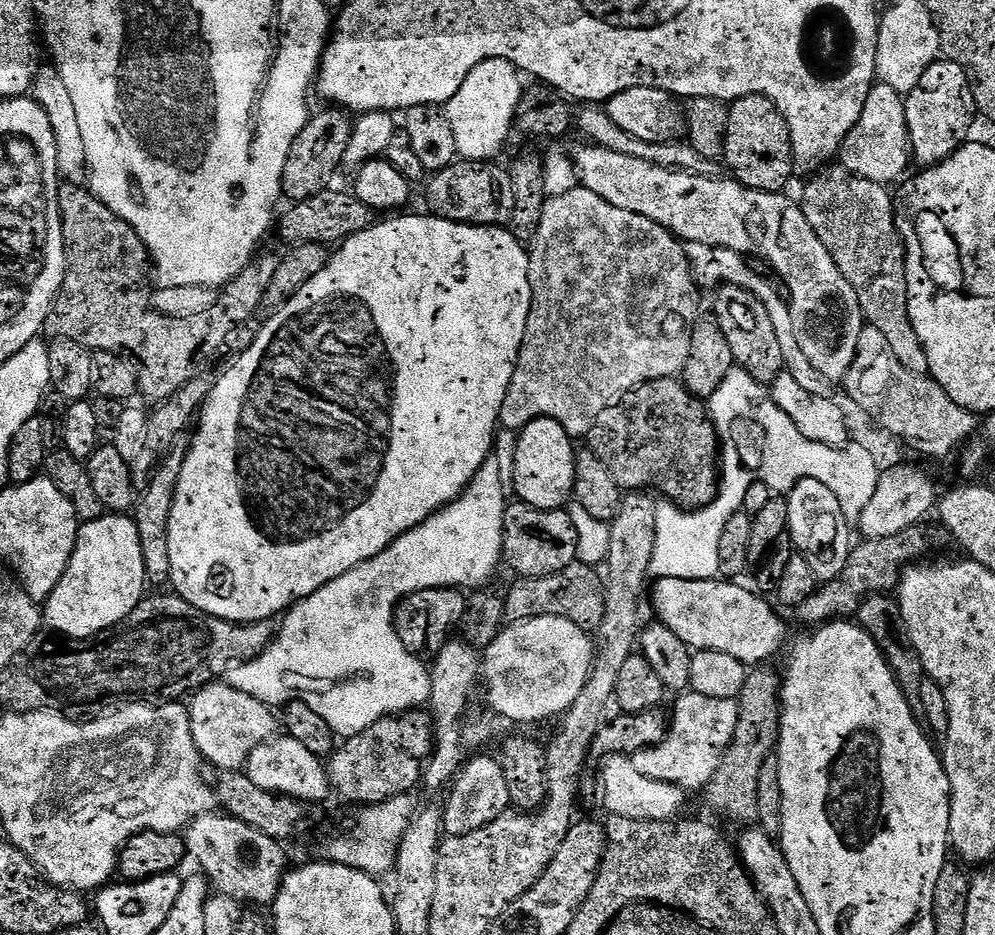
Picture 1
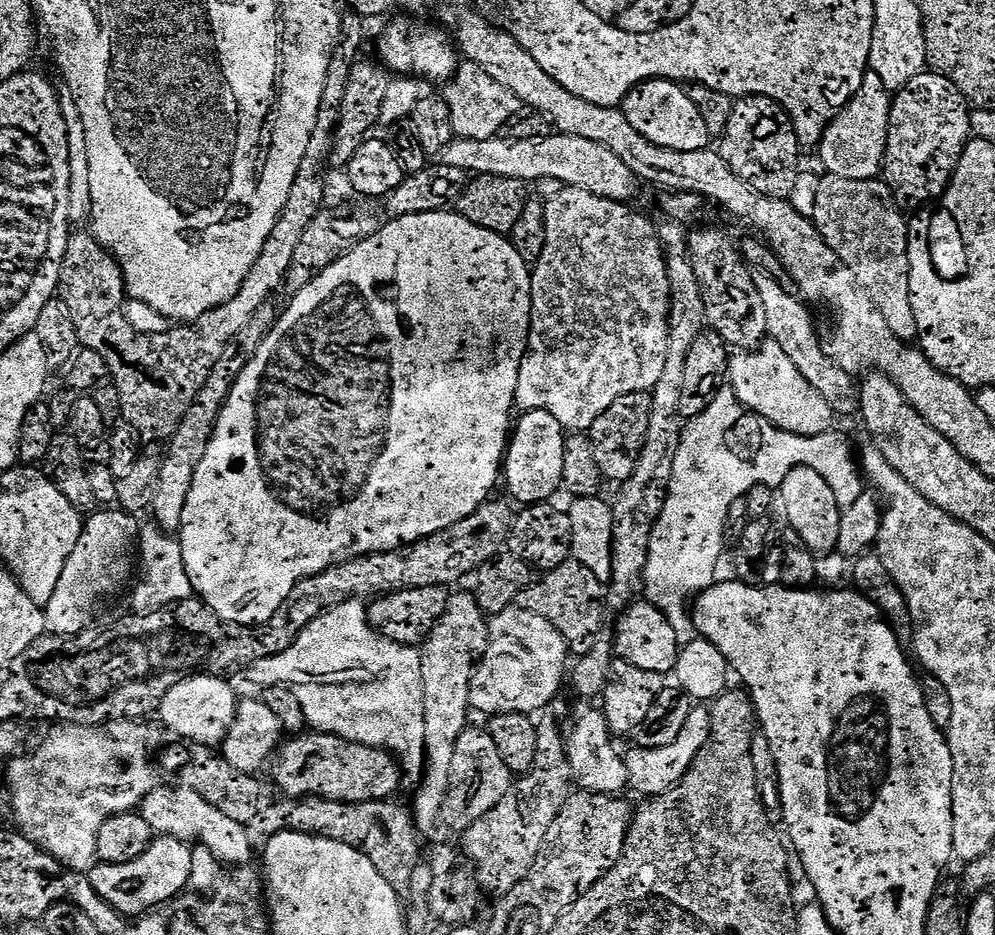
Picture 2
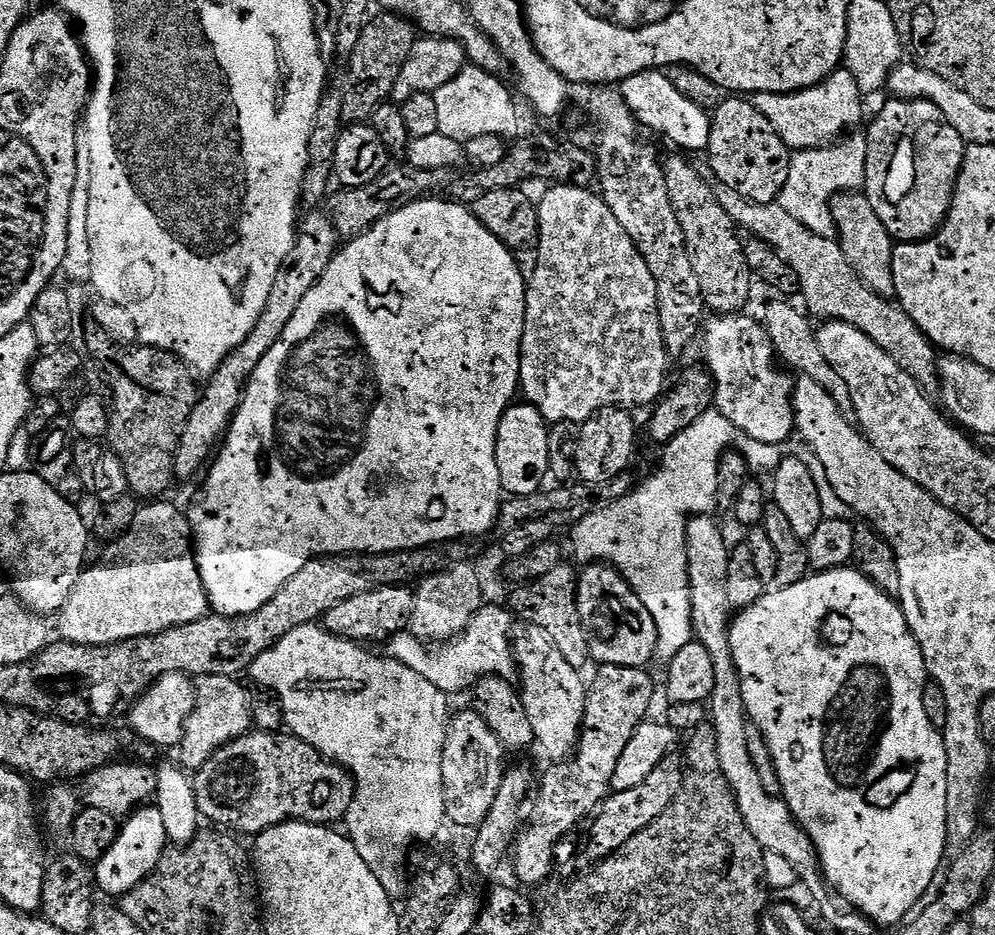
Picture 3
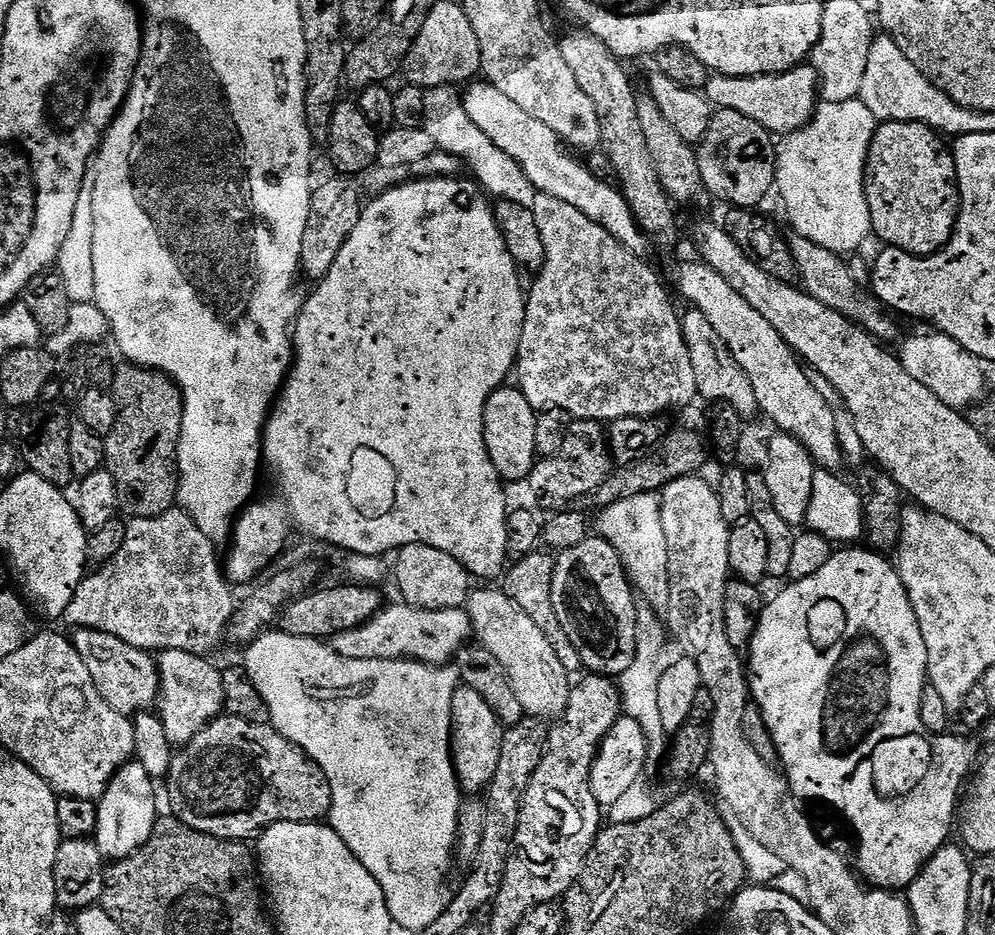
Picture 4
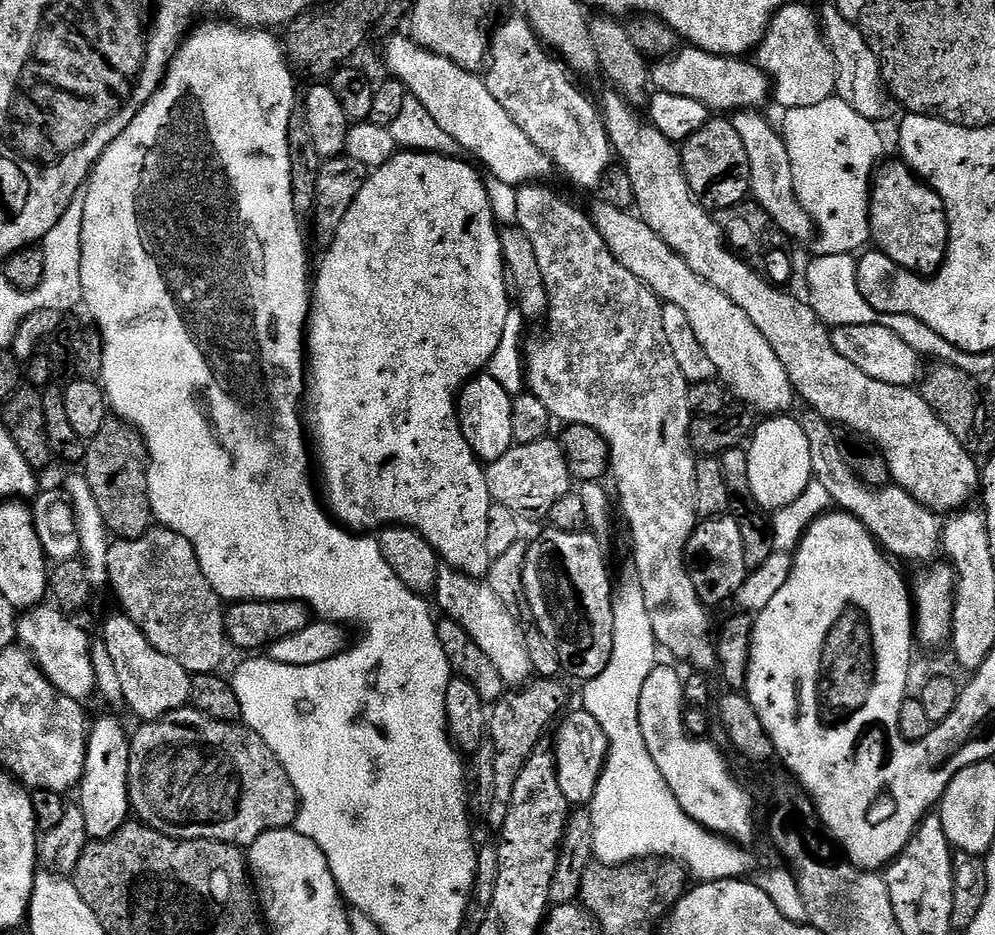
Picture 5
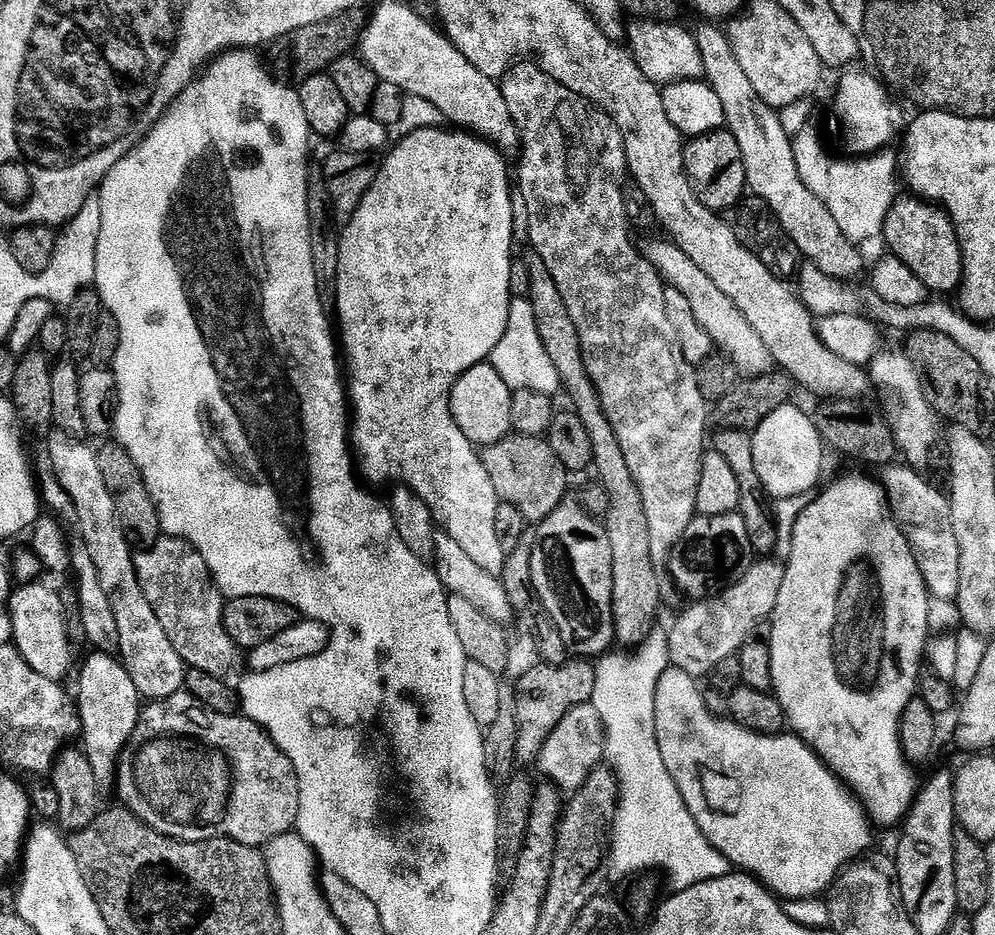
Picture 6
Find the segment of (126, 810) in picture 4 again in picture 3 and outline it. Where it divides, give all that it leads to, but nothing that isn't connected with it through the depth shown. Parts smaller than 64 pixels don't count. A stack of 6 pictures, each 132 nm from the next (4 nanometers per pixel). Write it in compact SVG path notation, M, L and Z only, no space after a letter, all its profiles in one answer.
M155 806L137 807L123 823L124 829L115 833L112 845L94 864L95 887L101 893L104 891L108 898L119 898L134 890L134 886L138 886L155 870L161 854L170 844L162 817Z

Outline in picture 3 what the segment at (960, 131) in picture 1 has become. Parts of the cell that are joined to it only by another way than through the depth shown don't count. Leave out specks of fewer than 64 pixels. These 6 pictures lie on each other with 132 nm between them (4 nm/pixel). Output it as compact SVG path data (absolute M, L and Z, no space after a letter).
M895 98L889 101L877 114L872 129L866 132L869 145L896 144L884 172L884 185L874 195L874 203L878 218L893 241L904 240L905 245L910 245L935 236L948 217L956 179L964 164L966 141L930 101Z

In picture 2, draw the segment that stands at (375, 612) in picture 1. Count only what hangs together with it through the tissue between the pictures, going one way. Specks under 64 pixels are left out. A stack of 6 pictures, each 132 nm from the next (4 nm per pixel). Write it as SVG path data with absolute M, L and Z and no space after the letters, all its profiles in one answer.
M347 600L341 604L335 604L330 611L324 612L317 620L311 620L308 625L295 633L292 645L282 654L271 656L247 669L246 676L249 676L256 684L265 684L272 688L275 684L293 684L296 689L292 696L300 703L300 708L304 711L304 716L313 724L315 731L329 736L341 736L344 740L349 740L355 744L365 744L367 748L383 748L389 753L408 752L412 748L412 743L418 740L418 734L423 730L423 683L420 680L420 658L412 650L394 650L393 645L385 641L383 636L378 635L374 629L368 625L367 615L362 614L362 604L358 600Z

